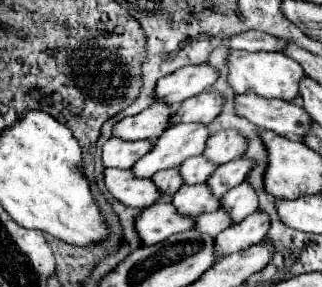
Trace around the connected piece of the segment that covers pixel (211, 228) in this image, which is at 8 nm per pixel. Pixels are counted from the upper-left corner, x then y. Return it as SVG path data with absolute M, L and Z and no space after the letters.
M212 211L194 217L194 229L198 233L208 233L210 237L216 237L226 227L230 227L230 217L224 211Z

